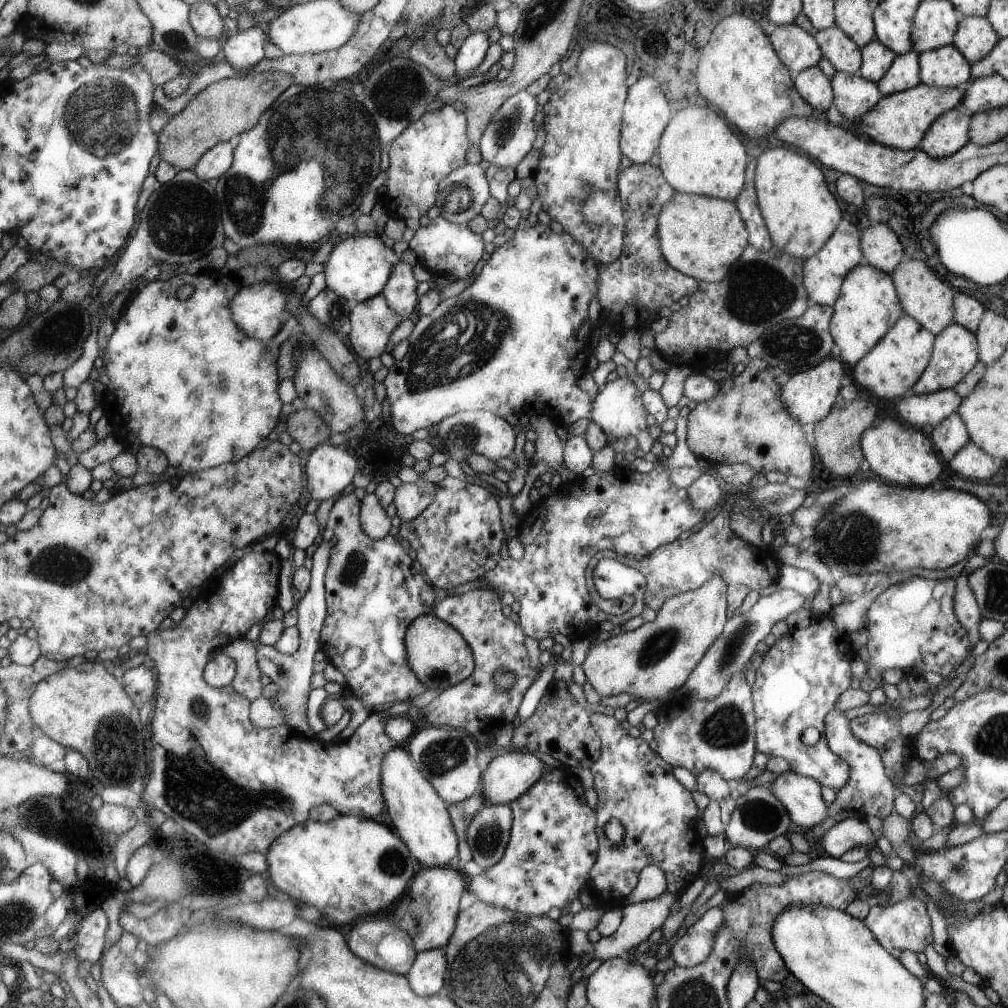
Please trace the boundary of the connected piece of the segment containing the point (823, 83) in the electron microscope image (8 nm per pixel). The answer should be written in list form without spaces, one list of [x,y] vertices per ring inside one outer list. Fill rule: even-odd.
[[[812,66],[794,76],[795,86],[803,98],[821,112],[827,112],[835,100],[831,79],[820,70],[819,66]]]

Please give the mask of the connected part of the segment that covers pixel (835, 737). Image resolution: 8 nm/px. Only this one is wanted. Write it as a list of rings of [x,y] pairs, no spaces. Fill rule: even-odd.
[[[836,708],[830,710],[824,718],[828,746],[848,763],[851,772],[847,784],[837,791],[836,800],[827,804],[827,818],[823,827],[819,827],[819,829],[810,828],[817,843],[826,834],[823,829],[827,830],[844,819],[852,817],[865,819],[866,816],[874,814],[874,816],[878,816],[878,819],[884,820],[892,812],[892,802],[894,802],[893,780],[890,780],[884,772],[885,764],[882,764],[882,760],[880,760],[879,750],[873,746],[868,746],[857,735],[850,732],[850,721],[845,712]]]

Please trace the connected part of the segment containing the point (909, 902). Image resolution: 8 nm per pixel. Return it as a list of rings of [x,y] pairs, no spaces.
[[[918,897],[904,898],[896,904],[879,904],[869,908],[868,916],[863,920],[870,928],[872,934],[883,943],[888,950],[912,950],[918,954],[924,951],[928,945],[932,945],[932,922],[926,911],[926,904]]]

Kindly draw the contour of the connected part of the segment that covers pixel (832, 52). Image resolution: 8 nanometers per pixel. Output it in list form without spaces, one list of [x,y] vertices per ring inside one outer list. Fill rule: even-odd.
[[[838,25],[816,30],[814,35],[822,47],[824,56],[828,58],[836,71],[854,75],[862,68],[862,48]]]

